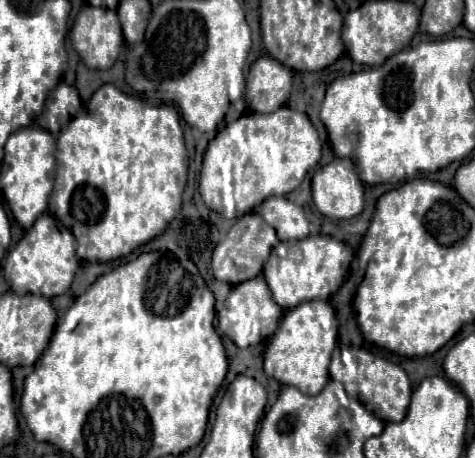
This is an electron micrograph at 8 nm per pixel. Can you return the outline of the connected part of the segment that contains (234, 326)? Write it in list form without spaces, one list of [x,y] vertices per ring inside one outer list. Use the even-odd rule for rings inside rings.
[[[258,275],[256,279],[244,281],[230,291],[228,299],[224,301],[224,307],[218,311],[218,329],[228,335],[240,349],[246,349],[250,345],[258,345],[260,341],[270,339],[280,323],[280,317],[282,309],[274,303],[272,293],[264,283],[264,277]]]

